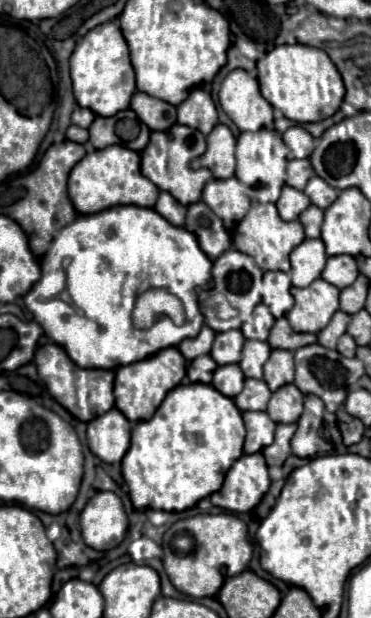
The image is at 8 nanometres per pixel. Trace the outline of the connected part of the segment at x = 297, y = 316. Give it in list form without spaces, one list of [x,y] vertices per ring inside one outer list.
[[[317,278],[307,288],[291,288],[295,306],[287,312],[287,320],[295,332],[319,332],[339,310],[339,290]]]

